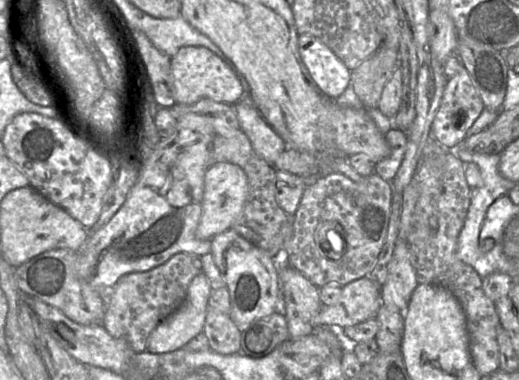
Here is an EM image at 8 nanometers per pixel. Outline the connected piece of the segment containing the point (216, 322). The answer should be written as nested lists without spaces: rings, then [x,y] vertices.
[[[208,308],[203,332],[208,339],[209,349],[230,355],[239,352],[241,332],[230,314]]]

